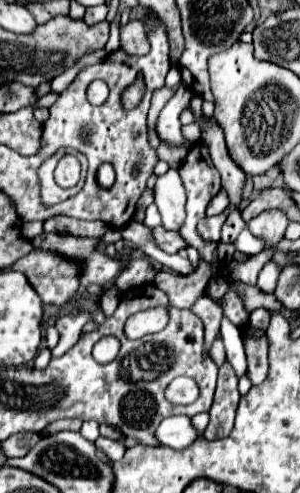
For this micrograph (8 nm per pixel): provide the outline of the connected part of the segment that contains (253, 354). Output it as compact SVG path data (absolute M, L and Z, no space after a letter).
M259 338L259 340L249 340L247 342L247 374L253 382L253 386L261 384L267 378L267 338Z

